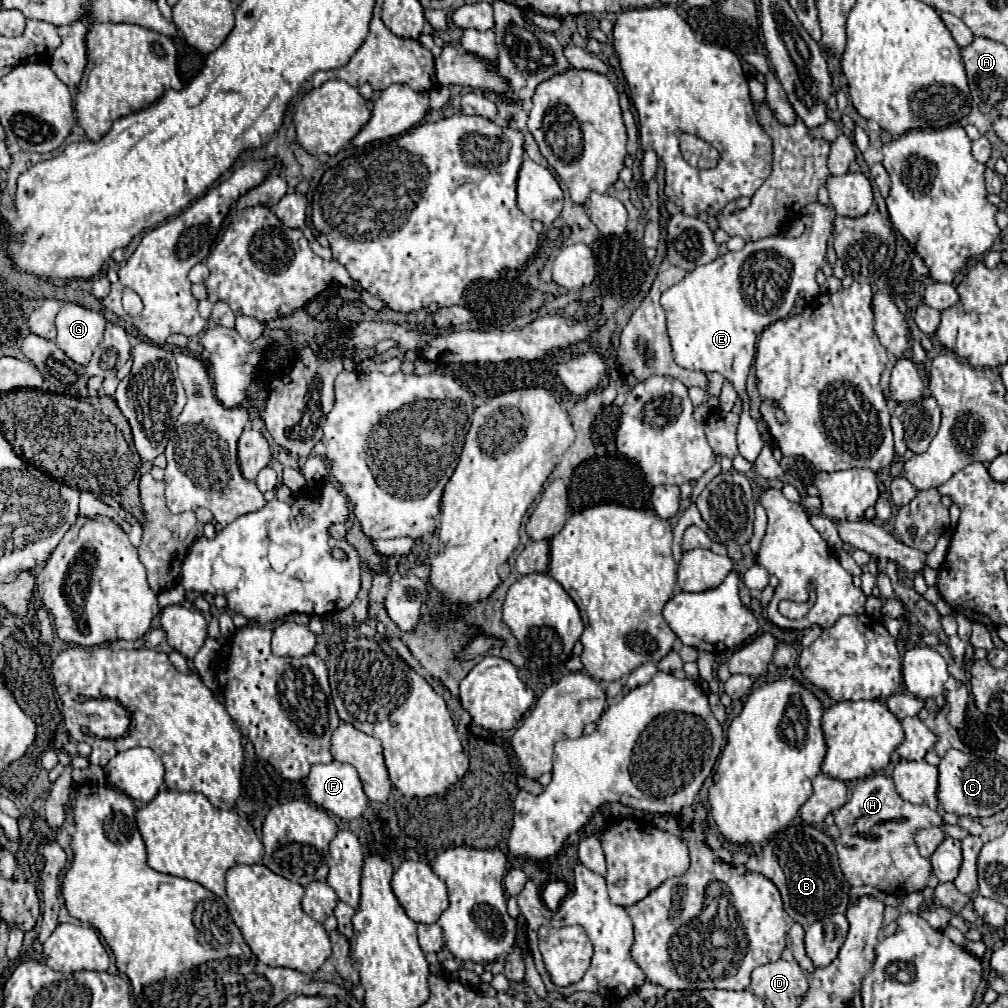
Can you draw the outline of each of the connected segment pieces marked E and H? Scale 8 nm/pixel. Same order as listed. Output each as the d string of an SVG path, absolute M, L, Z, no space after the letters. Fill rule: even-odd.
M820 203L804 207L804 223L806 231L798 239L784 235L758 239L746 243L742 251L728 251L712 263L696 267L680 283L664 291L660 299L668 315L668 335L676 363L692 371L718 371L734 385L742 403L737 427L739 454L750 463L756 461L764 446L757 423L750 415L746 391L746 377L756 355L756 339L764 327L792 311L800 291L812 287L814 295L818 293L814 275L826 255L826 241L832 229L830 207Z
M874 775L858 781L852 791L850 801L834 813L836 827L840 829L840 839L836 839L836 851L840 859L840 869L850 885L874 885L884 893L908 895L926 887L930 877L930 861L916 851L914 833L924 827L938 825L946 835L964 839L964 831L958 825L942 825L942 815L924 805L912 805L904 801L890 777Z

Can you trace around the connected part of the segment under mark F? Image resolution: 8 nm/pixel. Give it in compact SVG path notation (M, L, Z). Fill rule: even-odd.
M332 761L332 763L326 763L326 765L322 765L322 763L314 765L310 769L310 775L306 777L306 791L308 791L310 799L318 807L338 815L340 819L348 819L348 821L350 819L358 819L366 811L366 807L368 807L368 797L362 791L362 783L358 779L358 773L348 763Z

